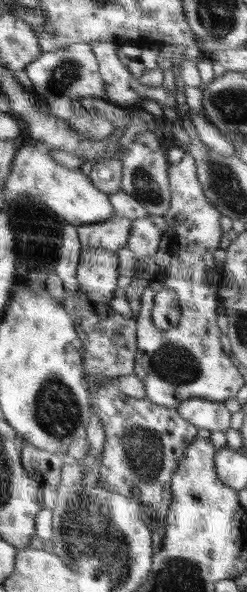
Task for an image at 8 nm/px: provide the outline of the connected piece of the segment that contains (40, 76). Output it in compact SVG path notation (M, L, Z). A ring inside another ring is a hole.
M88 42L71 44L64 51L42 52L25 67L25 70L32 82L34 93L44 99L48 106L48 113L52 113L56 119L68 121L73 116L72 101L81 101L84 98L102 100L106 98L99 63Z

